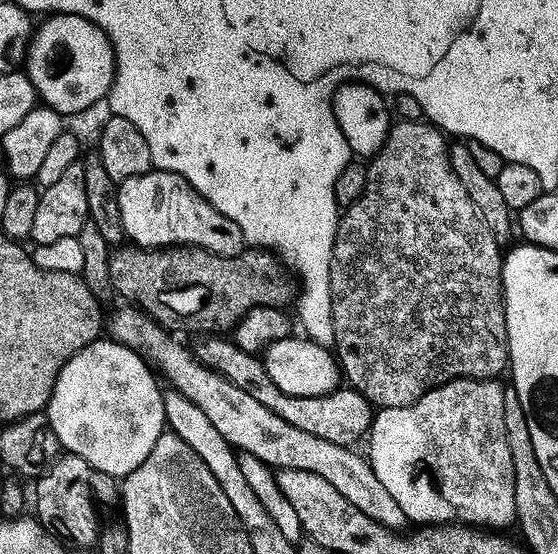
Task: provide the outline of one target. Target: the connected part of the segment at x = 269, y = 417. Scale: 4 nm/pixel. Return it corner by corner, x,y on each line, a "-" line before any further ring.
134,305
119,306
123,307
109,315
110,338
134,351
145,353
154,370
163,379
167,378
174,390
189,397
189,401
193,401
193,405
197,405
197,409
201,409
201,413
209,417
209,422
216,427
217,433
221,433
221,437
225,437
225,441
229,441
236,452
253,455
272,469
301,469
317,473
317,477
325,477
325,481
329,481
329,485
333,485
333,489
337,489
337,493
341,493
345,501
361,509
365,517
373,517
373,521
392,529
408,526
405,509
401,509
401,505
393,501
389,489
381,485
377,473
373,473
370,462
362,454
359,456
351,447
321,441
321,437
313,437
313,433
297,429
297,425
281,421
277,413
265,409
265,405
261,405
261,401
256,401
254,397
249,397
245,389
233,385
218,371
199,362
190,350
186,351
175,340
178,338
172,332
150,319
144,311

